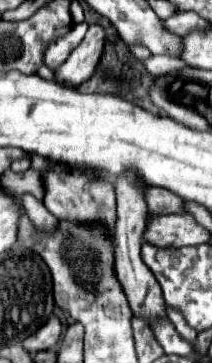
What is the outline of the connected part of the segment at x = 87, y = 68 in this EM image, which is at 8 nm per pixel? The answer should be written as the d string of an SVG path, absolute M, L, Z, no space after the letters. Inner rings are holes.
M89 25L85 39L71 51L67 61L61 63L59 69L55 69L55 81L67 87L79 87L81 83L85 83L99 63L103 43L105 43L103 27Z

